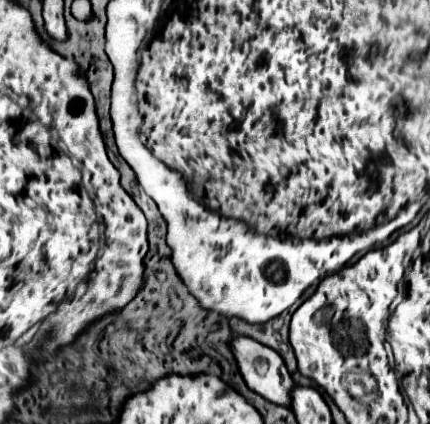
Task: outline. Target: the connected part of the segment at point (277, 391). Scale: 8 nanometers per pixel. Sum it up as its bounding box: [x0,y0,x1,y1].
[230,337,294,407]

